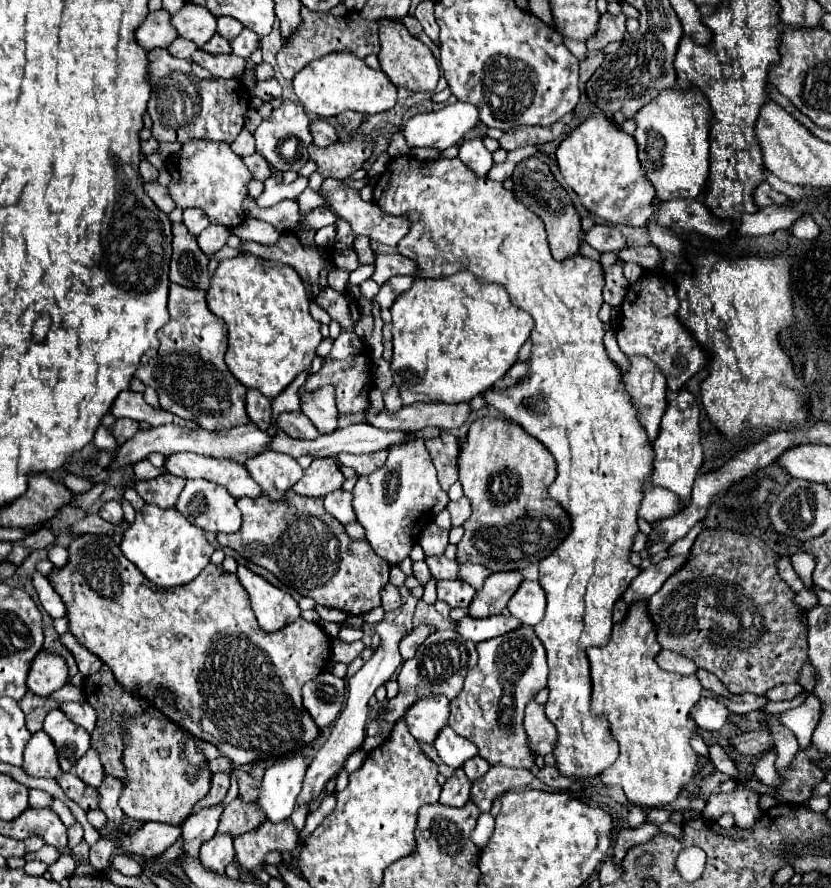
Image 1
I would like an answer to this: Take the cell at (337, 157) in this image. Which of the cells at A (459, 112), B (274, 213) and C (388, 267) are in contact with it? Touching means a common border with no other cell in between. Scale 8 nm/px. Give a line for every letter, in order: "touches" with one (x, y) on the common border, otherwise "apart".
A: apart
B: apart
C: apart

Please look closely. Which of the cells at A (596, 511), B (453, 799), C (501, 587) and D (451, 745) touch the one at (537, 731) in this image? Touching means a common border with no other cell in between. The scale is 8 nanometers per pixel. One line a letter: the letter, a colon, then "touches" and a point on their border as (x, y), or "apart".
A: touches (553, 724)
B: apart
C: apart
D: apart

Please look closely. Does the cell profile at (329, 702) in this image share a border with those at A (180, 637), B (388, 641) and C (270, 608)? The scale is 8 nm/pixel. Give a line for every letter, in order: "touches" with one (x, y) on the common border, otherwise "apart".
A: touches (303, 703)
B: touches (344, 705)
C: apart

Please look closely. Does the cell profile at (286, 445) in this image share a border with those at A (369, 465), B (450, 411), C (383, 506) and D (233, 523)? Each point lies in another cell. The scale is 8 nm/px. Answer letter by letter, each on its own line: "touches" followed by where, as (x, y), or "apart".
A: touches (366, 453)
B: touches (386, 428)
C: touches (400, 443)
D: apart

